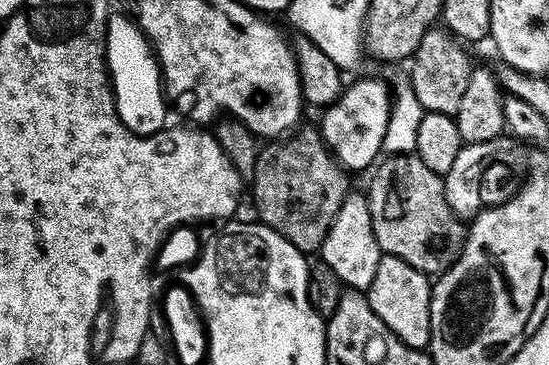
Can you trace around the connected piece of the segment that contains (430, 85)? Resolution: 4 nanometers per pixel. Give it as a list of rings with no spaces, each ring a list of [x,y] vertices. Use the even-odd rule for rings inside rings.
[[[434,26],[427,34],[423,34],[423,39],[411,58],[413,69],[407,73],[407,79],[425,112],[438,112],[456,117],[459,101],[467,91],[467,82],[474,70],[474,65],[469,64],[465,48],[466,45],[444,27]]]

